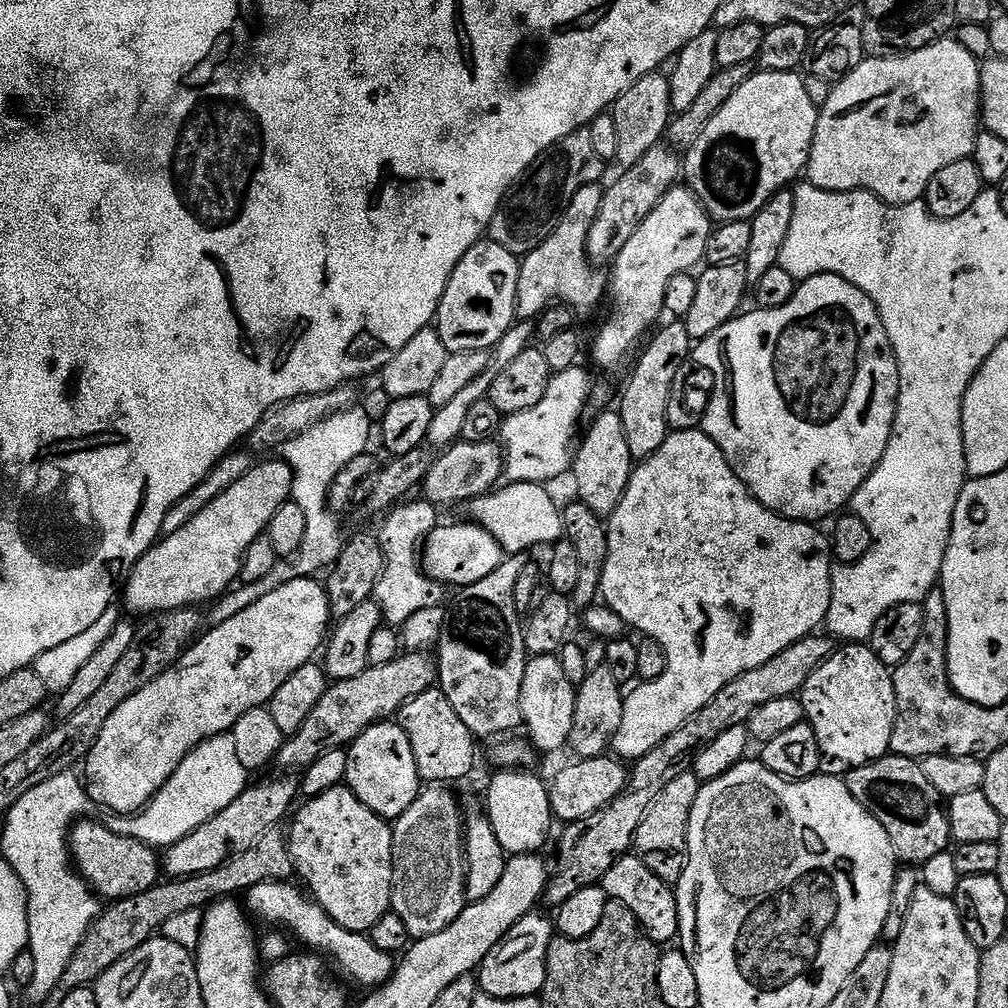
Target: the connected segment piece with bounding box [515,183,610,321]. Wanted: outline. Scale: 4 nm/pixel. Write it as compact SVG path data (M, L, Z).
M587 183L579 188L550 238L523 257L516 295L516 320L535 321L553 302L566 304L583 316L596 309L603 296L605 299L609 277L603 269L590 264L587 257L588 231L598 214L598 206L602 206L603 197L604 188L599 183Z

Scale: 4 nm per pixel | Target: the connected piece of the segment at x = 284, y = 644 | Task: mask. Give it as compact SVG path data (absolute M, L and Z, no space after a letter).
M307 578L287 582L284 586L279 586L278 590L274 590L272 594L266 594L266 598L258 598L258 602L254 602L254 606L250 606L246 610L242 610L242 614L238 614L235 618L230 618L230 622L222 622L222 626L217 628L208 628L183 653L179 661L172 667L165 670L160 676L154 678L148 685L142 686L136 694L130 698L126 698L124 702L106 719L105 725L102 726L101 733L98 734L97 740L89 750L86 759L83 761L82 771L83 779L86 781L86 791L88 799L93 805L101 804L107 811L112 814L135 814L141 808L156 797L156 792L162 790L162 786L172 777L174 770L178 770L178 766L182 766L182 762L187 758L189 752L193 752L198 745L206 742L210 738L221 734L231 733L232 727L238 722L238 718L242 718L242 714L246 714L255 708L263 708L278 690L278 686L282 686L282 682L286 682L286 678L290 678L290 674L294 674L294 670L298 670L302 665L309 663L313 659L312 656L321 651L322 645L325 643L326 637L330 632L330 617L332 611L328 605L328 589L323 583L320 584L319 579Z

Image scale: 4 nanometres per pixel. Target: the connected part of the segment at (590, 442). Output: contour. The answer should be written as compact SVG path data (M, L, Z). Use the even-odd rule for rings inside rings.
M604 410L597 416L600 417L589 426L584 441L582 436L575 449L570 476L571 479L576 479L576 492L580 495L577 496L579 503L590 506L590 510L608 518L626 494L634 461L630 454L630 446L626 446L626 429L622 426L619 411Z

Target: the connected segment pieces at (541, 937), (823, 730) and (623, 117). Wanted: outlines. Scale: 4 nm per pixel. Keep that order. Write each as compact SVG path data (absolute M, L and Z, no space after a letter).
M533 910L523 916L486 954L478 969L478 988L483 995L493 996L499 1000L521 1000L527 996L536 998L544 991L546 982L546 958L550 942L554 938L554 924L551 919L539 916Z
M848 642L837 647L808 676L799 697L804 703L806 723L818 738L823 775L843 777L850 770L889 755L896 721L892 673L893 669L883 664L867 643Z
M654 71L638 82L634 82L634 86L630 86L630 90L623 92L611 109L610 115L618 138L618 154L615 163L620 164L621 169L634 166L634 162L639 162L645 156L646 150L650 150L665 139L674 113L670 102L669 77L660 75L664 74Z

